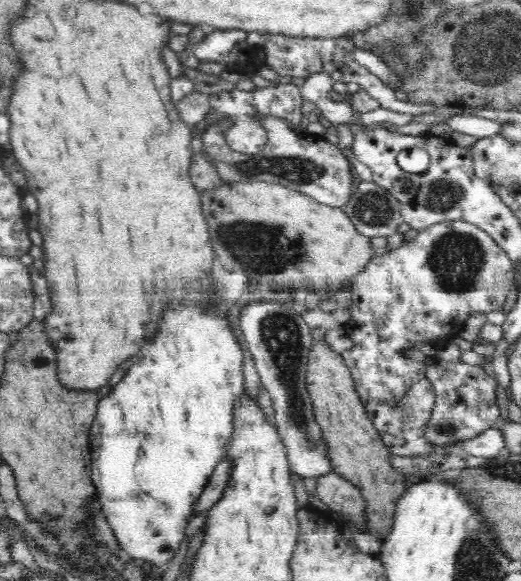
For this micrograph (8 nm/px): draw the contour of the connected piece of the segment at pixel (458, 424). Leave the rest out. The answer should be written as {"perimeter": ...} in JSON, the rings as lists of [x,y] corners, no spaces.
{"perimeter":[[[434,360],[426,367],[425,376],[435,390],[435,405],[426,424],[426,441],[430,445],[449,445],[497,426],[500,408],[496,403],[496,380],[482,369],[482,365]]]}

